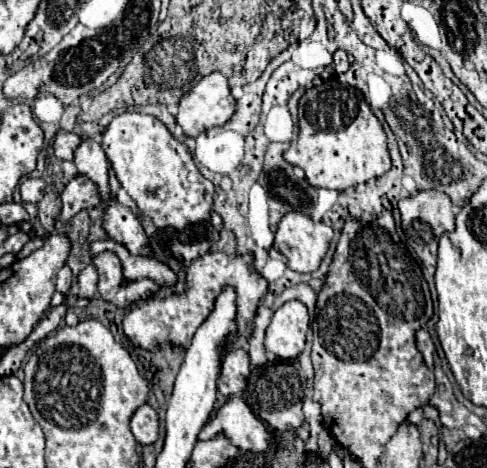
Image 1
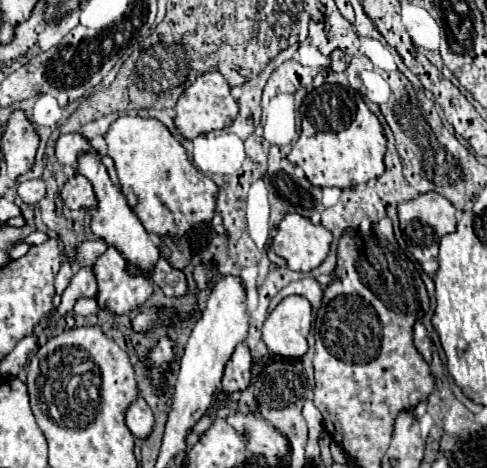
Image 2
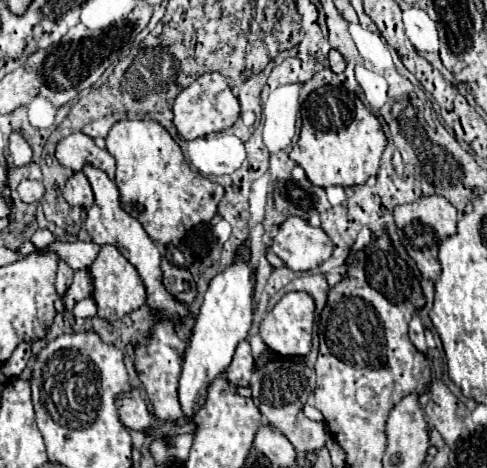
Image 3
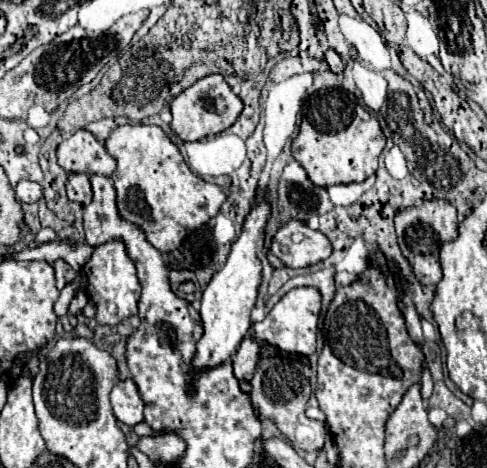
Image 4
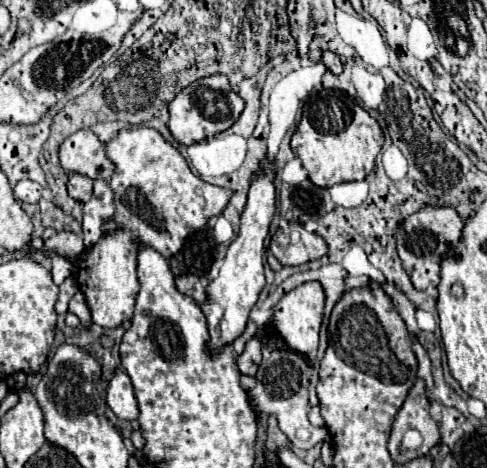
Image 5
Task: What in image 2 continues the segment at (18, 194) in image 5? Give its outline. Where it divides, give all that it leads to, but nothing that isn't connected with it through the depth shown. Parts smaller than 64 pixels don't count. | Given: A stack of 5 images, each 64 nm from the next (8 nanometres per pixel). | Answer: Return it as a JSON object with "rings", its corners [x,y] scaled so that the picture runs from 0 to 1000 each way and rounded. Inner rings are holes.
{"rings":[[[53,385],[37,397],[37,419],[53,436],[78,436],[90,423],[90,385]]]}

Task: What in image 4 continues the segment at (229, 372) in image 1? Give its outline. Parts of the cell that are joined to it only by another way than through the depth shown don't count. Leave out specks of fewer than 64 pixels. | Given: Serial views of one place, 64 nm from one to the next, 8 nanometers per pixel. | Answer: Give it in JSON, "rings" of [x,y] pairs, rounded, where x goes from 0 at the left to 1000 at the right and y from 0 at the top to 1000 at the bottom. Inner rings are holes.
{"rings":[[[501,722],[497,735],[489,739],[485,756],[476,761],[480,803],[489,812],[513,812],[522,803],[530,761],[534,761],[534,739],[517,722]]]}

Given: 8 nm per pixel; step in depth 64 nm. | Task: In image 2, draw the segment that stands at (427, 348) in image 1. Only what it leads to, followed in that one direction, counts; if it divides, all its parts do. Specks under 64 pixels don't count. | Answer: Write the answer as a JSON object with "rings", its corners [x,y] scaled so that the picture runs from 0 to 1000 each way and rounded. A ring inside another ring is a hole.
{"rings":[[[854,688],[854,692],[850,692],[846,718],[850,718],[850,739],[854,739],[854,748],[871,761],[875,774],[883,774],[883,722],[879,722],[879,709],[875,709],[875,701],[867,697],[867,688]]]}

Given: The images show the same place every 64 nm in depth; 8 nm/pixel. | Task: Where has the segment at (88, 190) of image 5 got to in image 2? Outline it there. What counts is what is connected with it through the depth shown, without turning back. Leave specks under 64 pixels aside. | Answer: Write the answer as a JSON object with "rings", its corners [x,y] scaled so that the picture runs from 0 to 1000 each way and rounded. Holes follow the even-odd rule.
{"rings":[[[156,372],[152,380],[144,380],[127,410],[123,410],[131,436],[148,449],[160,449],[160,444],[193,444],[197,440],[197,419],[193,419],[193,406],[189,406],[189,393],[168,376],[168,372]]]}

